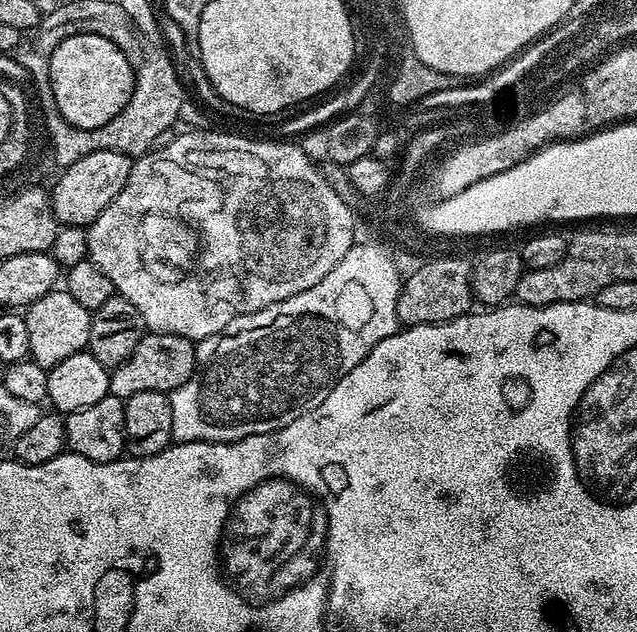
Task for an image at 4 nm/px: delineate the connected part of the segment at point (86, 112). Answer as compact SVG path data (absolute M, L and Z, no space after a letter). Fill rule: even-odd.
M74 33L66 37L50 55L50 77L47 80L51 88L59 113L71 125L79 129L95 129L99 125L107 125L111 117L115 117L127 105L133 92L135 82L134 64L129 64L129 59L112 43L110 36L99 36L90 33Z

